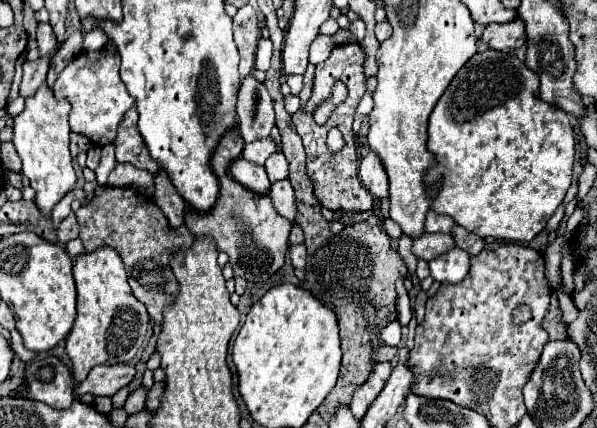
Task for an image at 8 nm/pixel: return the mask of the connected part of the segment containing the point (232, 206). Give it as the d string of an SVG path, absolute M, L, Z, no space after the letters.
M233 128L233 132L225 132L221 144L217 144L217 152L213 152L213 172L217 172L221 196L217 198L217 204L213 204L213 212L205 212L205 216L193 212L191 208L185 208L185 224L193 236L215 238L217 250L229 256L229 264L235 276L241 276L253 284L261 284L267 282L285 262L291 222L277 214L267 194L255 194L251 190L245 190L243 184L229 176L229 164L241 156L243 146L245 142L241 140L237 128Z

